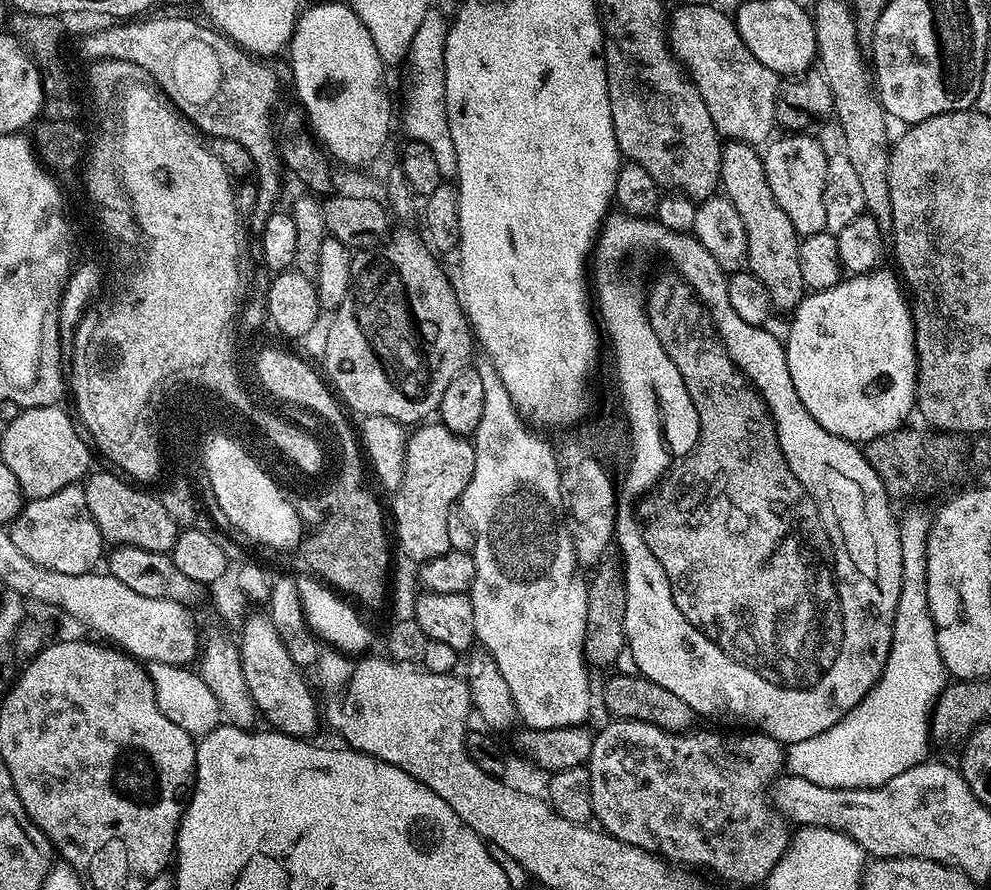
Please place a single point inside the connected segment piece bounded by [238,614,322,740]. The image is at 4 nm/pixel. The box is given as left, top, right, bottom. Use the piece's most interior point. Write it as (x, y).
(277, 684)

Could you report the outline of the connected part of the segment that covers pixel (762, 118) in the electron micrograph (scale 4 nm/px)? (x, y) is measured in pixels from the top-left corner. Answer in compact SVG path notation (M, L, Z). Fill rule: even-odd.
M684 4L673 12L671 9L666 31L668 47L671 48L673 56L684 65L698 94L702 94L706 110L710 110L710 118L721 137L725 141L742 140L753 146L763 145L773 135L772 127L775 129L778 124L776 95L780 93L782 80L774 70L762 66L762 62L758 62L758 58L754 58L754 54L744 48L742 34L738 34L735 19L712 4Z

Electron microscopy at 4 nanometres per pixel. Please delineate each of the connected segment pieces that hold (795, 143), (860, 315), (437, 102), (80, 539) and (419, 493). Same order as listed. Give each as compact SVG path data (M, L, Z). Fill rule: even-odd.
M784 134L781 140L773 139L762 152L766 166L766 182L770 182L770 190L774 190L774 202L782 206L783 212L790 217L790 223L794 225L796 235L801 238L826 229L824 191L829 156L817 137L808 135L812 134Z
M880 271L852 274L821 292L809 291L791 313L792 325L788 328L788 340L786 339L784 344L786 362L790 370L790 382L794 382L794 390L798 390L798 398L802 398L802 406L810 410L814 422L818 422L822 430L830 430L830 434L849 440L851 444L857 446L863 446L882 434L890 434L895 428L905 427L907 420L904 419L910 414L913 415L916 402L916 331L912 325L912 310L906 299L901 277L895 271L892 271L893 273Z
M429 10L426 18L422 18L422 26L414 30L414 38L409 44L406 67L408 66L408 97L404 100L404 132L408 140L417 140L434 153L438 162L438 170L445 181L456 180L458 170L458 150L454 150L454 138L450 138L450 126L448 115L444 105L444 55L446 54L446 34L448 33L449 21L437 10Z
M71 484L50 498L28 500L24 509L10 521L10 538L30 562L58 574L82 574L93 571L106 552L106 541L86 506L86 494L80 484Z
M424 422L419 425L409 435L408 437L408 445L406 446L406 462L404 463L404 473L402 474L402 482L398 487L394 490L394 495L396 496L392 500L392 512L390 508L390 516L396 519L396 532L394 528L394 540L398 543L398 548L402 551L406 551L410 554L411 558L418 560L419 562L423 562L425 560L433 560L434 558L438 558L439 556L445 556L447 552L451 549L450 537L446 534L446 526L447 526L447 518L450 516L452 511L457 507L458 501L462 493L466 490L466 486L470 482L470 478L474 474L474 443L469 437L459 436L458 434L454 434L450 430L446 430L446 426L439 422Z

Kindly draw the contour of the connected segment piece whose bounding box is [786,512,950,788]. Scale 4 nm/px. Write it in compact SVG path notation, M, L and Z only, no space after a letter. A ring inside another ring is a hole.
M912 512L905 520L901 519L899 521L899 526L900 541L902 542L902 590L898 594L898 606L894 614L890 654L886 658L886 666L882 670L878 682L866 694L866 698L862 698L862 702L858 702L858 706L851 708L839 722L834 726L830 726L830 730L822 730L822 734L814 734L805 740L788 744L786 748L787 771L793 776L805 776L806 779L810 782L814 782L818 786L824 786L826 788L877 788L886 782L890 782L890 778L898 778L898 774L902 774L902 770L910 770L910 766L918 766L919 764L925 763L926 757L929 755L927 752L928 744L930 745L932 707L934 707L936 700L940 697L940 692L943 690L944 685L949 683L950 680L948 669L944 667L942 654L938 650L938 634L934 626L934 618L930 614L930 598L926 594L926 562L928 561L928 529L930 527L930 520L927 515L924 517L919 516L916 512Z

